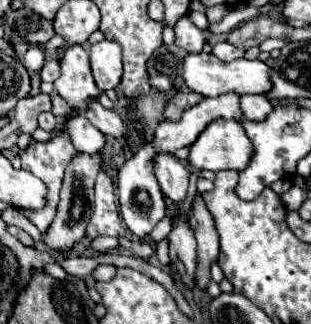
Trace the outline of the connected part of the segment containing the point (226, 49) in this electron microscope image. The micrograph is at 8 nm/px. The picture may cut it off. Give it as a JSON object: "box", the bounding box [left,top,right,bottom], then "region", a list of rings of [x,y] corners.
{"box":[213,43,245,61],"region":[[[217,43],[217,45],[213,47],[213,55],[215,55],[215,57],[219,57],[221,61],[233,61],[233,59],[243,57],[243,55],[245,55],[245,51],[241,51],[241,49],[233,47],[231,43]]]}

